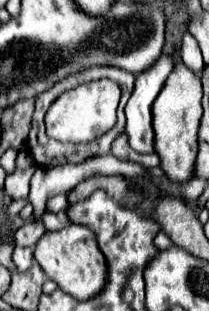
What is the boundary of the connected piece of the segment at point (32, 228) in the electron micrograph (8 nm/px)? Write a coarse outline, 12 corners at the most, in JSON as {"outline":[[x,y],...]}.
{"outline":[[26,221],[16,231],[16,245],[34,247],[44,235],[42,221]]}

